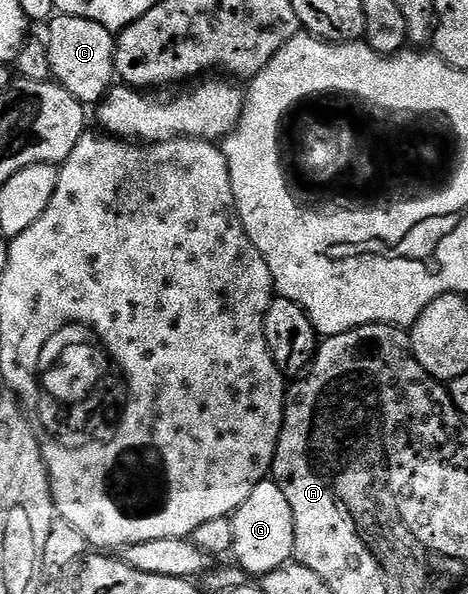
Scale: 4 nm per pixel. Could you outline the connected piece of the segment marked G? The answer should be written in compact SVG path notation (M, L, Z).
M273 479L256 483L256 487L252 487L252 495L248 495L248 499L244 499L244 503L240 503L240 507L232 514L232 539L232 557L238 560L244 572L254 576L251 578L262 578L282 565L291 564L296 539L292 506Z

